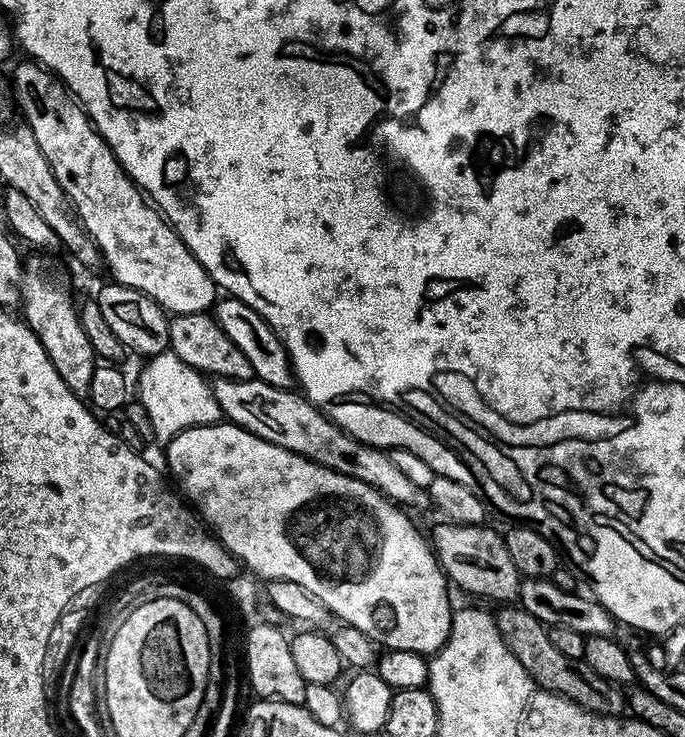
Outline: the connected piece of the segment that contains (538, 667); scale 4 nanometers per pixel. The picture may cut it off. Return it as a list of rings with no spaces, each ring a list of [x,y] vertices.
[[[521,606],[501,608],[504,609],[500,613],[496,612],[494,616],[498,632],[502,636],[502,641],[509,647],[511,654],[518,658],[537,689],[558,694],[586,710],[597,712],[599,716],[620,716],[625,711],[625,693],[606,678],[594,674],[594,670],[590,670],[590,666],[583,660],[575,660],[562,654],[562,651],[550,642],[548,628],[542,621]]]

